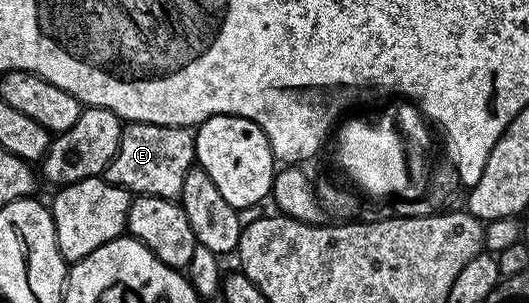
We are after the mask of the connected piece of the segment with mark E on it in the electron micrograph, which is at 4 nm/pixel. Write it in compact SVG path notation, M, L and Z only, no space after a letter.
M130 121L122 128L117 153L105 168L103 177L133 195L155 195L177 199L183 191L183 179L193 164L195 164L195 137L188 128Z

